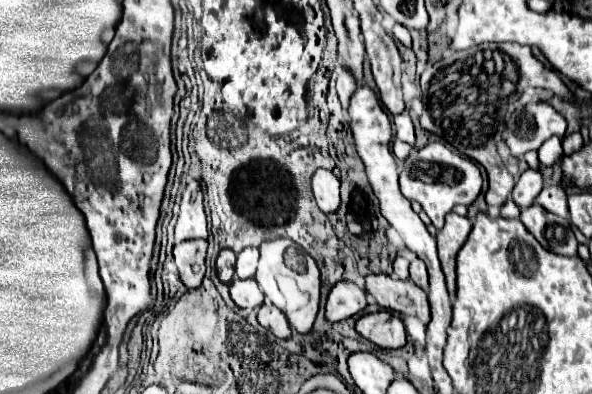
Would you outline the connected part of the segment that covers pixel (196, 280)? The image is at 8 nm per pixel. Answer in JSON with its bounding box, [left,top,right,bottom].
[173,240,207,290]

